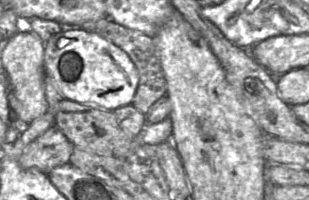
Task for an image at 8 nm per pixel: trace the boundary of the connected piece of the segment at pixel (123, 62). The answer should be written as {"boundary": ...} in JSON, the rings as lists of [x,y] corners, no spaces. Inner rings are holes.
{"boundary":[[[64,27],[62,32],[51,37],[45,43],[44,66],[46,74],[54,81],[64,99],[97,106],[108,111],[132,104],[138,88],[139,73],[129,55],[100,35],[81,27]]]}

